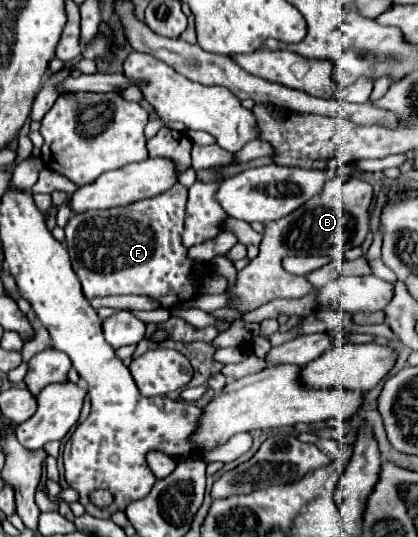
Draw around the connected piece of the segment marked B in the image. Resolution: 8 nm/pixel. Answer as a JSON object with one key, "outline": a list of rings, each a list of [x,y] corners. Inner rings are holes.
{"outline":[[[349,179],[345,183],[327,181],[325,189],[303,203],[291,215],[271,221],[265,225],[263,241],[259,245],[259,255],[241,271],[237,271],[235,285],[227,289],[231,301],[227,307],[247,313],[273,299],[293,299],[303,297],[313,291],[313,285],[305,277],[291,275],[283,269],[281,261],[287,255],[341,255],[351,247],[357,247],[365,241],[369,233],[369,203],[373,189],[361,179]],[[367,213],[367,227],[365,227]]]}

